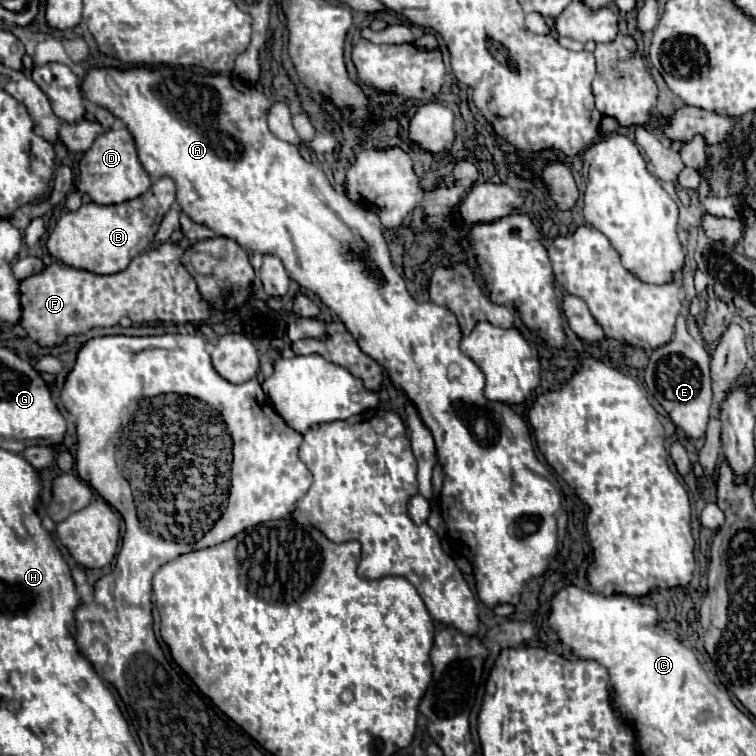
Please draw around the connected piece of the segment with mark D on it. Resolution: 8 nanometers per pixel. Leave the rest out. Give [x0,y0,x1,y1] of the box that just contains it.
[78,126,152,204]

